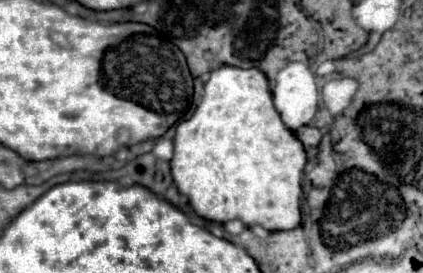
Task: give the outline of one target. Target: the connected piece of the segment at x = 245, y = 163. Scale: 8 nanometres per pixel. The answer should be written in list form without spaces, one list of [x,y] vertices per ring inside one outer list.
[[[232,65],[216,67],[204,83],[204,97],[194,115],[176,127],[174,157],[170,161],[172,179],[174,185],[178,179],[178,191],[188,197],[192,209],[200,217],[218,223],[238,219],[246,227],[260,225],[268,231],[294,229],[300,225],[302,169],[306,165],[306,153],[302,143],[298,143],[298,137],[292,131],[286,131],[278,111],[274,111],[270,95],[268,79],[260,69],[240,69]]]

